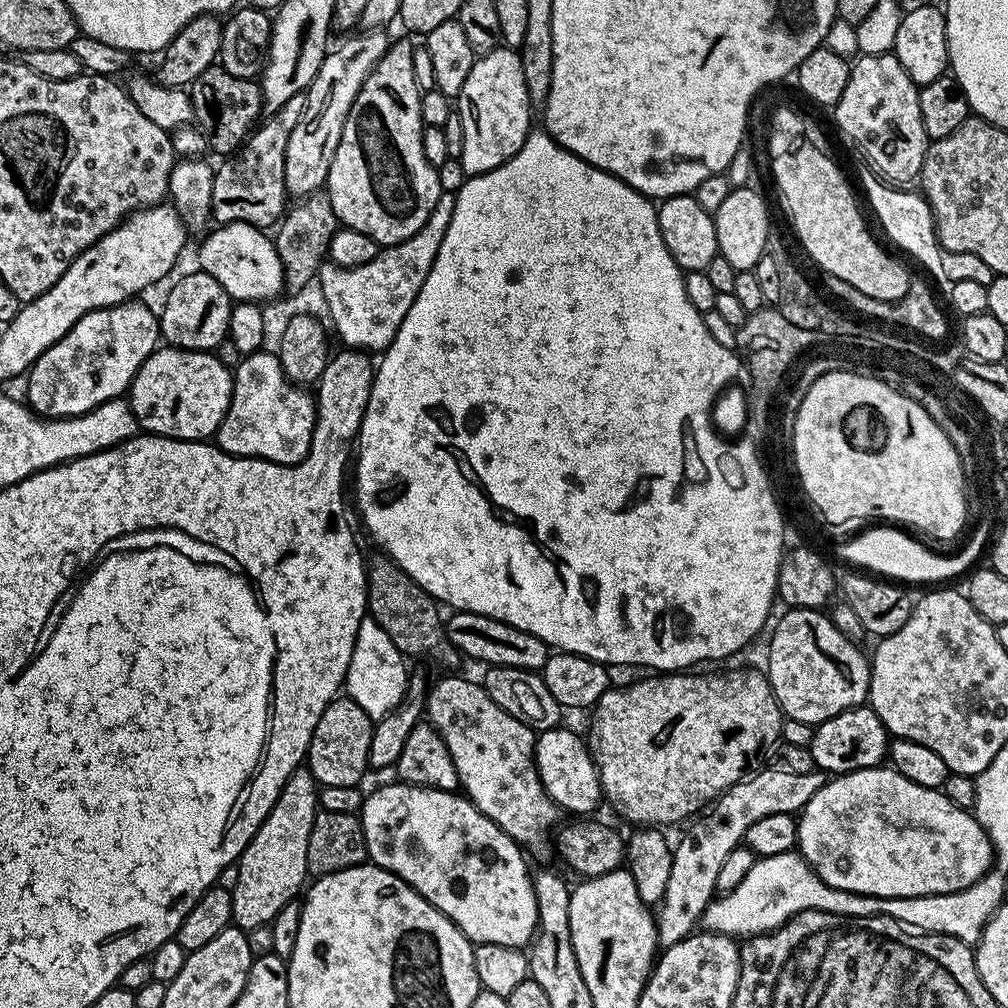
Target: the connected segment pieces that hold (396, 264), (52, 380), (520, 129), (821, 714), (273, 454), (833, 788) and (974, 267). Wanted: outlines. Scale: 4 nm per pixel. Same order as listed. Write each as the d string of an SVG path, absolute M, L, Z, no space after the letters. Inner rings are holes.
M441 191L436 208L422 230L401 244L377 251L376 257L366 262L366 266L339 268L331 262L320 265L320 292L324 295L328 316L336 323L336 332L345 349L380 354L392 345L392 339L398 334L410 306L414 306L414 298L418 298L426 282L426 274L430 274L430 266L434 266L434 258L438 258L442 238L446 238L450 218L454 218L455 201L455 191Z
M140 302L86 313L57 344L38 357L26 373L27 407L45 418L85 416L99 404L123 397L131 389L142 362L162 340L157 313L136 303Z
M501 46L476 59L458 97L462 120L462 152L458 164L465 168L468 176L493 172L511 156L518 154L528 133L534 128L532 108L534 101L528 93L526 74L522 74L517 49Z
M789 608L778 623L770 643L770 662L767 670L772 693L787 719L806 722L813 726L842 714L847 708L859 708L867 701L872 666L869 657L859 648L857 641L847 636L832 620L831 615L815 608Z
M268 351L251 352L236 365L232 378L232 401L216 432L214 443L231 456L254 456L257 460L294 465L308 457L312 449L312 437L318 432L318 409L315 399L309 393L307 396L303 387L293 384L284 375L279 355Z
M877 766L874 768L860 768L856 772L846 772L829 779L804 805L798 816L796 839L798 841L798 852L803 857L805 863L816 872L818 878L830 887L837 888L840 891L856 892L862 896L881 896L883 899L894 899L896 897L906 896L928 896L928 895L946 895L951 892L962 891L970 887L976 881L982 879L984 874L990 868L990 841L988 833L983 826L976 820L975 815L968 808L959 808L951 798L943 791L926 786L918 786L902 774L898 774L896 769L891 766ZM864 812L881 828L882 831L888 832L885 840L872 840L867 844L860 837L860 819L863 818Z
M868 170L864 176L864 192L884 227L884 232L904 252L917 256L928 267L928 272L939 282L946 282L949 276L972 276L970 282L982 282L988 284L994 273L982 258L974 258L974 254L964 252L964 264L956 260L956 264L947 264L949 253L940 247L940 241L936 238L936 226L932 218L932 208L919 191L905 190L900 186L893 186L885 182L875 171Z

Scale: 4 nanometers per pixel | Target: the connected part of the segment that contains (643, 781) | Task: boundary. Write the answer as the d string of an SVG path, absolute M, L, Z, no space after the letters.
M657 674L624 688L609 687L594 705L595 712L594 759L600 770L602 796L615 808L621 821L629 820L632 826L676 824L687 816L695 817L703 804L711 805L731 787L736 772L728 772L728 764L724 764L728 748L724 748L716 724L712 724L712 716L704 716L704 684L696 684L696 677Z

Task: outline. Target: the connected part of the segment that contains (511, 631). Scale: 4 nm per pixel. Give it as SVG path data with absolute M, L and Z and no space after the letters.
M459 610L451 613L452 617L446 620L446 638L454 645L456 651L468 656L472 660L481 660L484 666L510 666L511 668L525 668L531 672L540 672L545 662L548 661L550 655L549 645L545 644L542 638L538 638L534 634L530 634L526 630L518 630L514 626L510 626L501 620L495 620L489 616L482 614L474 614L473 612L461 612Z

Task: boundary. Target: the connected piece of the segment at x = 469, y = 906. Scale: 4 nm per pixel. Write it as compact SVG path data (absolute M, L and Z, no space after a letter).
M395 783L384 784L381 788L374 789L372 793L369 791L365 795L363 805L358 813L360 824L364 827L364 833L366 834L368 860L378 868L387 868L389 872L393 872L395 876L405 880L418 895L425 896L447 920L455 922L460 928L460 933L468 940L471 940L473 945L493 944L494 946L524 948L533 939L534 933L537 931L540 915L538 914L536 895L532 885L533 877L530 872L528 876L528 864L524 861L525 853L520 845L515 844L491 818L482 815L473 806L471 800L457 794L455 791L442 788L426 788L418 784Z

